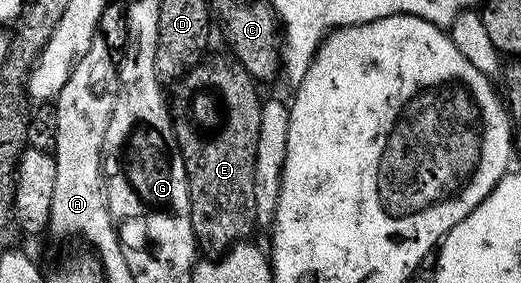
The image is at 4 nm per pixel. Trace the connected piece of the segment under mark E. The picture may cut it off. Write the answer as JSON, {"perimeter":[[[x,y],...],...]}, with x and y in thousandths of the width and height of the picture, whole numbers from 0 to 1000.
{"perimeter":[[[445,198],[388,208],[369,233],[363,254],[347,276],[338,304],[340,332],[328,343],[328,410],[332,420],[332,470],[340,481],[340,516],[351,548],[351,590],[359,604],[363,636],[363,756],[370,830],[378,845],[380,883],[393,901],[422,901],[432,894],[455,852],[468,852],[480,834],[478,820],[493,795],[489,746],[489,519],[497,519],[497,406],[501,403],[503,332],[493,332],[495,290]]]}

